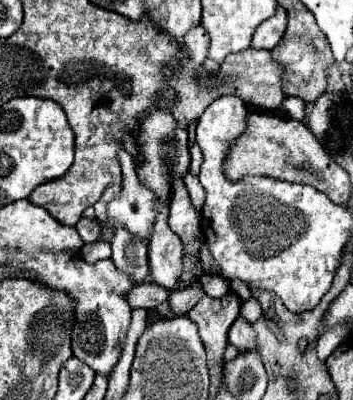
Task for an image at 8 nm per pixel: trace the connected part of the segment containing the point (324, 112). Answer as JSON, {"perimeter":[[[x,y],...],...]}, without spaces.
{"perimeter":[[[322,95],[322,97],[318,97],[318,101],[314,103],[314,109],[312,109],[310,117],[308,117],[310,131],[312,131],[318,139],[322,139],[324,133],[328,131],[328,127],[330,127],[330,113],[328,113],[330,105],[332,105],[330,95]]]}

